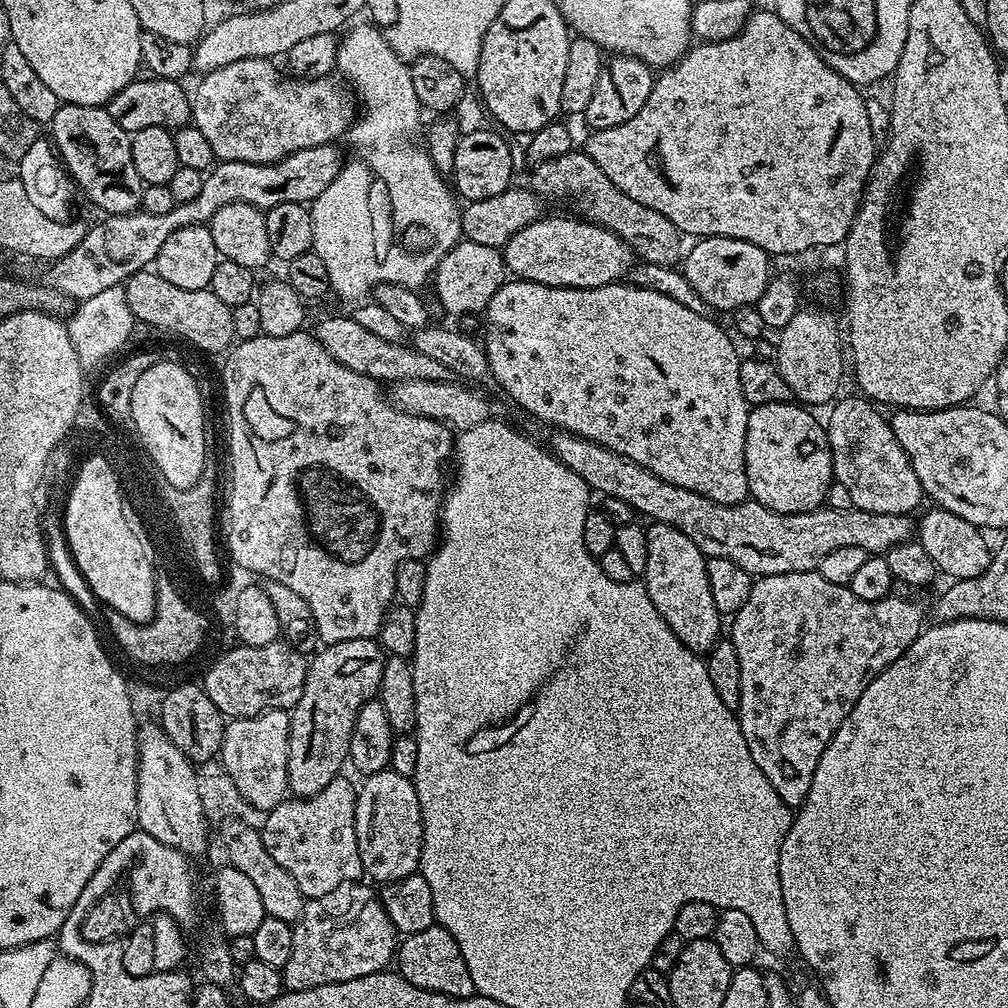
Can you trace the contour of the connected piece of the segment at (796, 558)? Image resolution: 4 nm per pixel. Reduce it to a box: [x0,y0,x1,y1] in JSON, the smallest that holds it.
[551,430,914,578]

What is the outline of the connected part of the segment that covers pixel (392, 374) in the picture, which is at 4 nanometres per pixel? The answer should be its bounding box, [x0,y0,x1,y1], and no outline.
[314,316,457,383]

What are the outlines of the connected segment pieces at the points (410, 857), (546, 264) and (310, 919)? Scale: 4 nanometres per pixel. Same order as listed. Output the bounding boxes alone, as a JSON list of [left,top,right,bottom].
[[355,768,424,886],[502,216,634,288],[282,882,398,992]]

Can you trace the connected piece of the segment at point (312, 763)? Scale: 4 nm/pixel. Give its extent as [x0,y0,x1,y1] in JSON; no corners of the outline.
[287,639,386,798]

